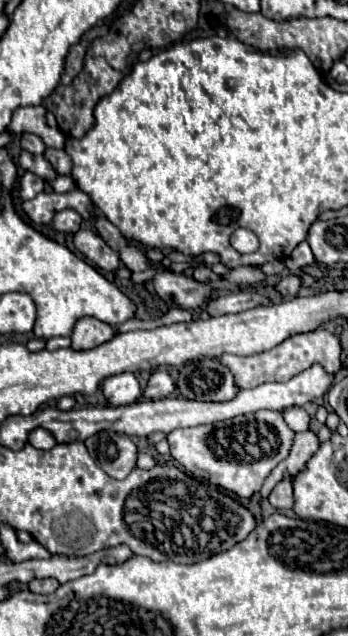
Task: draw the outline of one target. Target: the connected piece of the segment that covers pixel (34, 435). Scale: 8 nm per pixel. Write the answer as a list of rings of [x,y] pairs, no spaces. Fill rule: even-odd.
[[[36,427],[36,429],[32,429],[28,433],[28,443],[38,447],[38,449],[52,449],[56,445],[56,439],[54,439],[54,435],[50,431],[46,431],[42,427]]]

